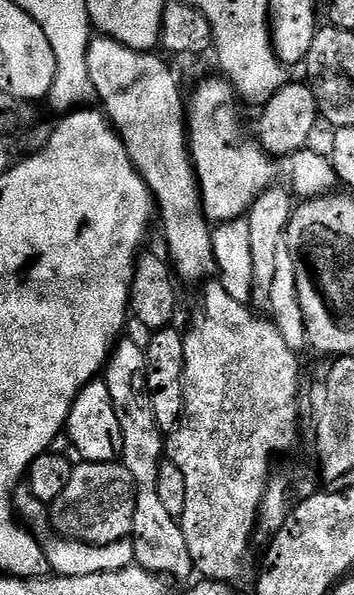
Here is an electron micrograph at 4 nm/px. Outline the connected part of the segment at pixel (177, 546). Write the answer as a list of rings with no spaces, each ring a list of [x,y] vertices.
[[[124,336],[112,347],[108,364],[102,371],[102,380],[110,388],[110,400],[114,400],[114,413],[118,416],[118,428],[122,428],[122,452],[119,461],[134,476],[136,485],[136,511],[130,535],[136,553],[135,565],[161,576],[184,574],[192,570],[190,552],[186,548],[186,536],[182,536],[179,521],[166,512],[162,500],[158,500],[158,468],[166,458],[166,434],[154,420],[154,408],[146,389],[146,352],[141,343]]]

